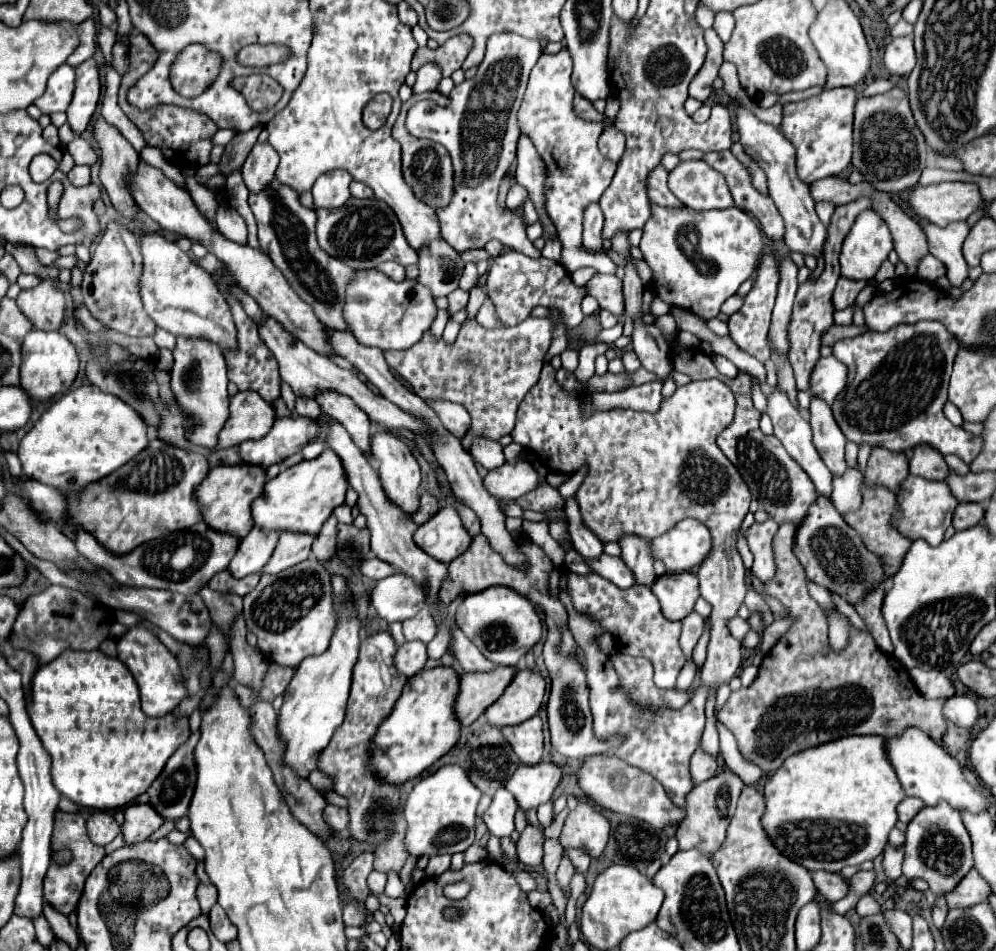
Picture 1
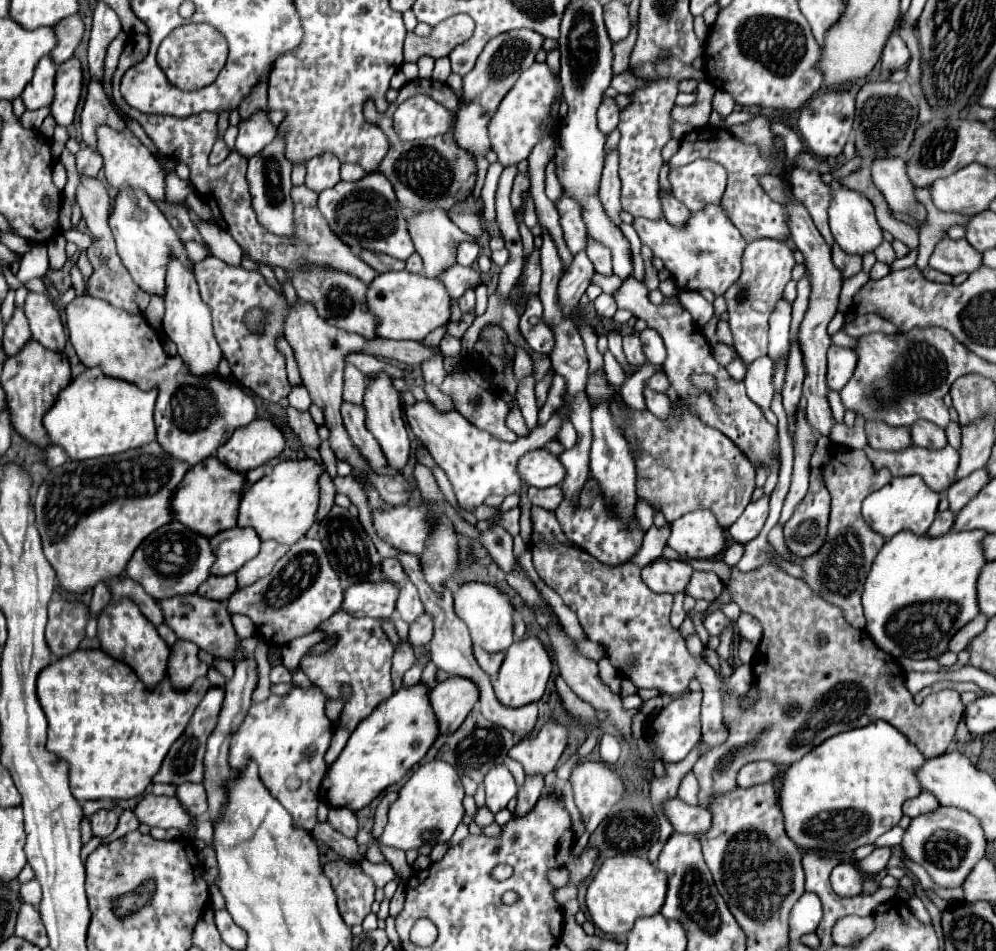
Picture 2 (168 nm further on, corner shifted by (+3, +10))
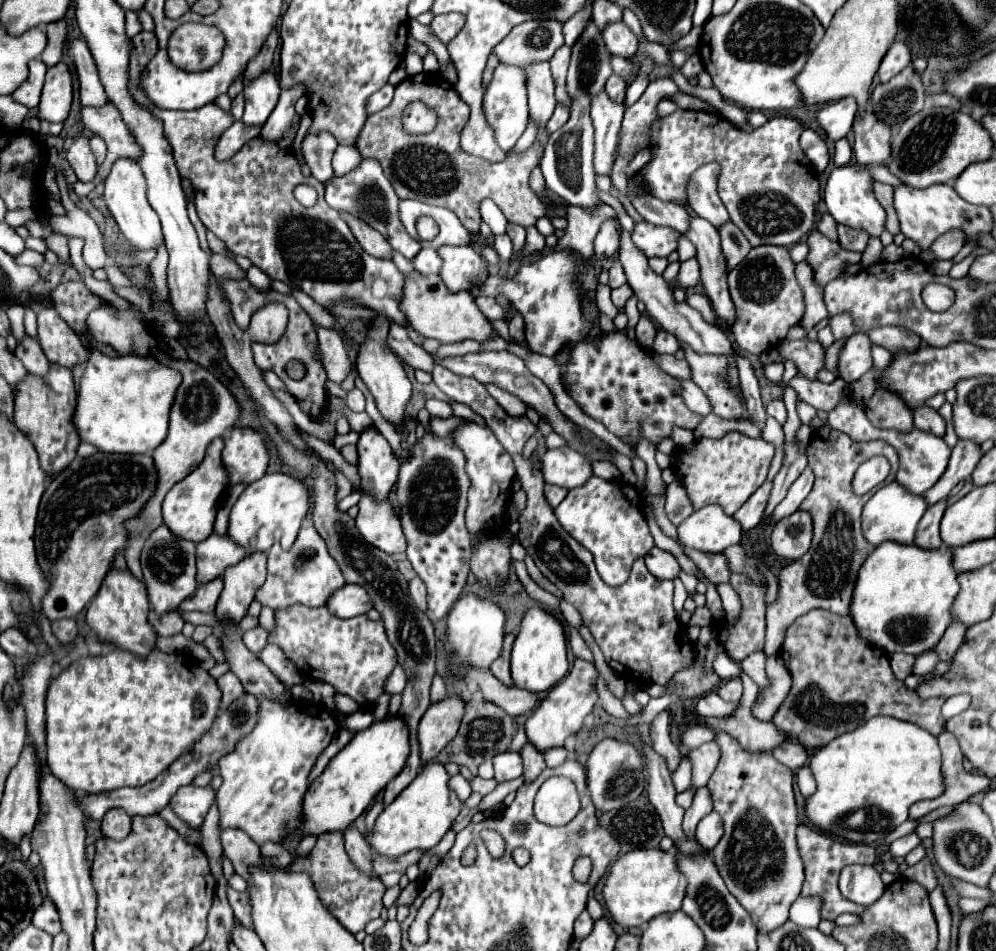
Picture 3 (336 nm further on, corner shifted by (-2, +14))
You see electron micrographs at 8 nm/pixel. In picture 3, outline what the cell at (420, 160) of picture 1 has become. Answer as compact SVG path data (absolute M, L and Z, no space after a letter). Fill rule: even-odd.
M421 72L417 76L405 78L395 88L395 98L385 108L385 112L377 112L367 118L357 148L363 158L375 158L383 166L385 176L391 180L401 200L419 200L425 204L449 208L471 234L479 232L479 204L483 198L491 198L503 210L505 218L511 224L519 224L525 228L533 226L537 218L545 216L545 204L529 186L531 170L539 164L541 158L539 148L535 148L533 144L521 156L509 156L499 164L491 164L487 160L463 152L459 138L467 120L469 106L463 100L459 100L459 94L453 88L453 84L447 84L447 80L439 72ZM413 100L421 100L435 108L439 122L431 136L407 136L403 132L401 114L403 108Z

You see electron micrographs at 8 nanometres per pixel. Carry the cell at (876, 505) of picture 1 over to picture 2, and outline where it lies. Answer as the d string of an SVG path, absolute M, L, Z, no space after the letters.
M830 442L828 462L822 466L822 476L824 476L824 486L832 496L828 534L820 550L814 552L814 556L808 556L800 562L804 570L802 580L824 600L842 608L842 614L846 616L846 622L850 626L864 628L866 620L864 620L862 602L860 602L862 588L870 572L872 560L876 558L878 550L884 544L884 538L872 532L870 528L866 528L866 522L860 514L860 504L868 494L886 486L892 480L892 474L886 472L886 468L876 472L872 468L872 462L864 454L864 450L854 450L854 448Z

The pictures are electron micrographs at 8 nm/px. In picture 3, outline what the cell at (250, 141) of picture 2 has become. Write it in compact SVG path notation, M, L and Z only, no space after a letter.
M275 70L259 76L259 80L253 80L249 86L245 86L243 94L245 94L245 114L241 122L247 126L263 126L271 116L271 112L275 110L281 94Z

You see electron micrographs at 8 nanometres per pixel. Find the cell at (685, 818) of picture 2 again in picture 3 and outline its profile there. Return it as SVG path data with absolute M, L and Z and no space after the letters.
M709 812L697 824L697 840L703 848L711 850L719 842L719 836L723 836L721 816L717 812Z

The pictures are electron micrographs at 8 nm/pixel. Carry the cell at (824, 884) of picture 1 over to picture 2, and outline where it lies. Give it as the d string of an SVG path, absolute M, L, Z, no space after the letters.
M842 862L830 874L832 888L838 896L858 896L862 894L862 872L856 864Z

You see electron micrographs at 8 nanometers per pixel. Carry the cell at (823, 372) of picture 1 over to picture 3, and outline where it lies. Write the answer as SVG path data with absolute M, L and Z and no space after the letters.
M861 332L853 334L841 348L839 362L837 362L837 376L847 384L851 384L871 368L873 368L871 340Z

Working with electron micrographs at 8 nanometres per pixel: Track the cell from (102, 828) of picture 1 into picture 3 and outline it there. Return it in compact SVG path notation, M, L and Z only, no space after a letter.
M109 810L101 820L101 832L107 838L123 840L131 830L131 816L123 810Z

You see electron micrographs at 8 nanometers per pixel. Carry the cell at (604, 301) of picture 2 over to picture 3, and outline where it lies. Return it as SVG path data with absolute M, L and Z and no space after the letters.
M623 284L621 288L611 290L611 300L613 300L613 304L615 304L617 308L623 308L623 304L627 302L627 296L631 296L631 294L633 294L631 288L629 288L627 284Z

